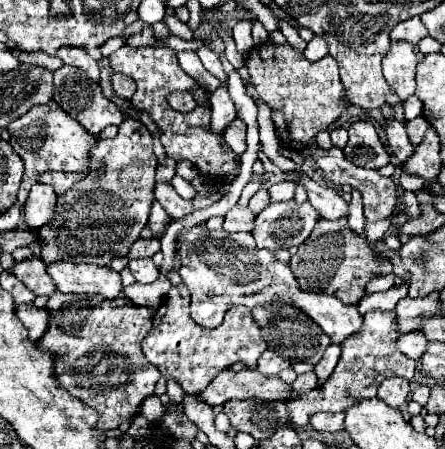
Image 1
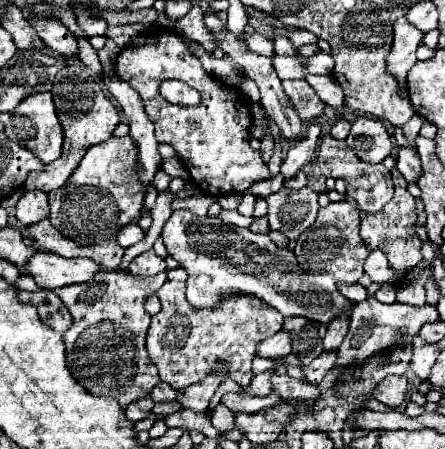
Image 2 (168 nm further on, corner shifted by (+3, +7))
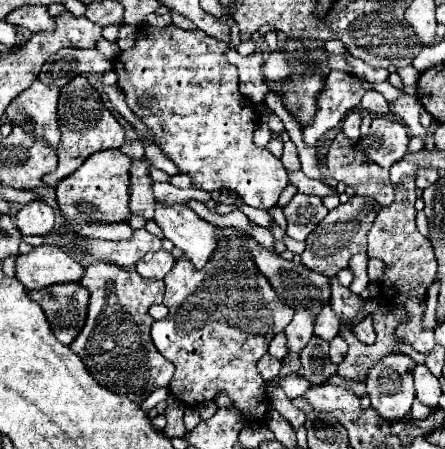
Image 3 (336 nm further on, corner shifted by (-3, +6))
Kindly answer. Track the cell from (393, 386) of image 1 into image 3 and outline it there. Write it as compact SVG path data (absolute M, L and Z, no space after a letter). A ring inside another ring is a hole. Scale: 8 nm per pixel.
M388 354L374 364L366 374L366 390L372 398L376 412L390 420L402 420L416 398L412 374L416 362L404 354Z

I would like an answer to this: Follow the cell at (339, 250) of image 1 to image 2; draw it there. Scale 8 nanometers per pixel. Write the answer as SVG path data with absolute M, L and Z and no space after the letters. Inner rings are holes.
M340 201L322 207L314 225L306 229L302 237L298 237L294 247L294 255L302 269L306 269L306 273L330 273L336 283L358 283L360 275L364 273L364 261L368 257L368 249L358 233L358 225L360 211L352 203Z

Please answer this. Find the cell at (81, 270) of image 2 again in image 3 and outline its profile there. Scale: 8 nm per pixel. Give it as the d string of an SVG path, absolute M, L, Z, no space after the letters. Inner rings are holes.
M44 244L16 258L16 278L26 286L26 290L78 282L82 276L84 268L58 246Z

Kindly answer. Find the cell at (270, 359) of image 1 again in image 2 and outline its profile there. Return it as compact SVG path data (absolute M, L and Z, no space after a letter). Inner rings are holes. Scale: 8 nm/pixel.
M278 331L274 337L268 337L266 341L262 341L262 345L258 345L256 355L266 359L284 359L286 355L290 355L290 351L290 335L286 331Z

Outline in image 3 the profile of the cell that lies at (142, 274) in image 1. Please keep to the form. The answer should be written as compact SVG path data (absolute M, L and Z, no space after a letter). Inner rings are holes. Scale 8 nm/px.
M158 250L158 252L148 252L138 264L136 264L136 272L144 278L164 278L174 266L174 258L170 252L166 250Z

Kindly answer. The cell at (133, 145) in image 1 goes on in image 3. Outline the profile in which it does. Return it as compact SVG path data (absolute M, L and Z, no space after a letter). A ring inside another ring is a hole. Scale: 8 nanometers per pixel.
M104 150L100 154L92 154L76 170L76 174L70 174L56 186L56 198L62 210L62 216L72 218L72 220L102 220L102 222L126 222L130 218L130 208L128 208L128 166L130 158L124 156L120 150Z

